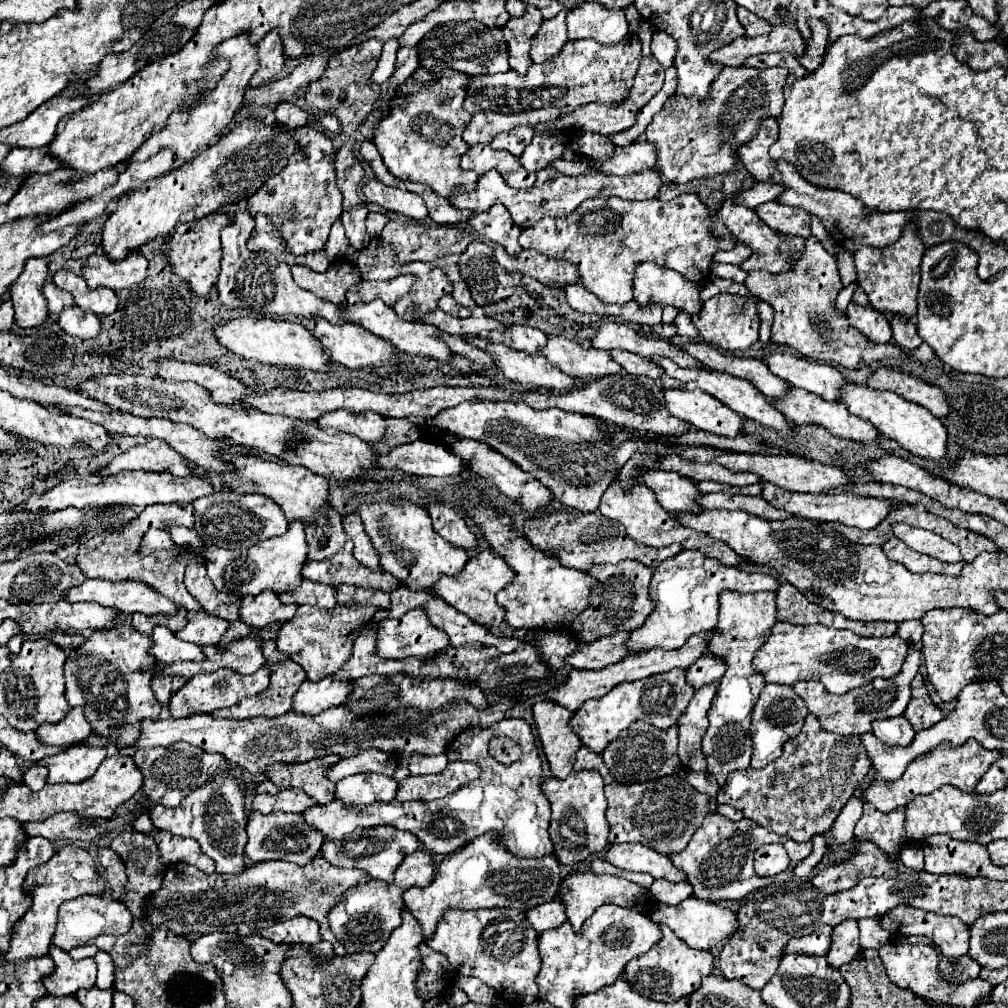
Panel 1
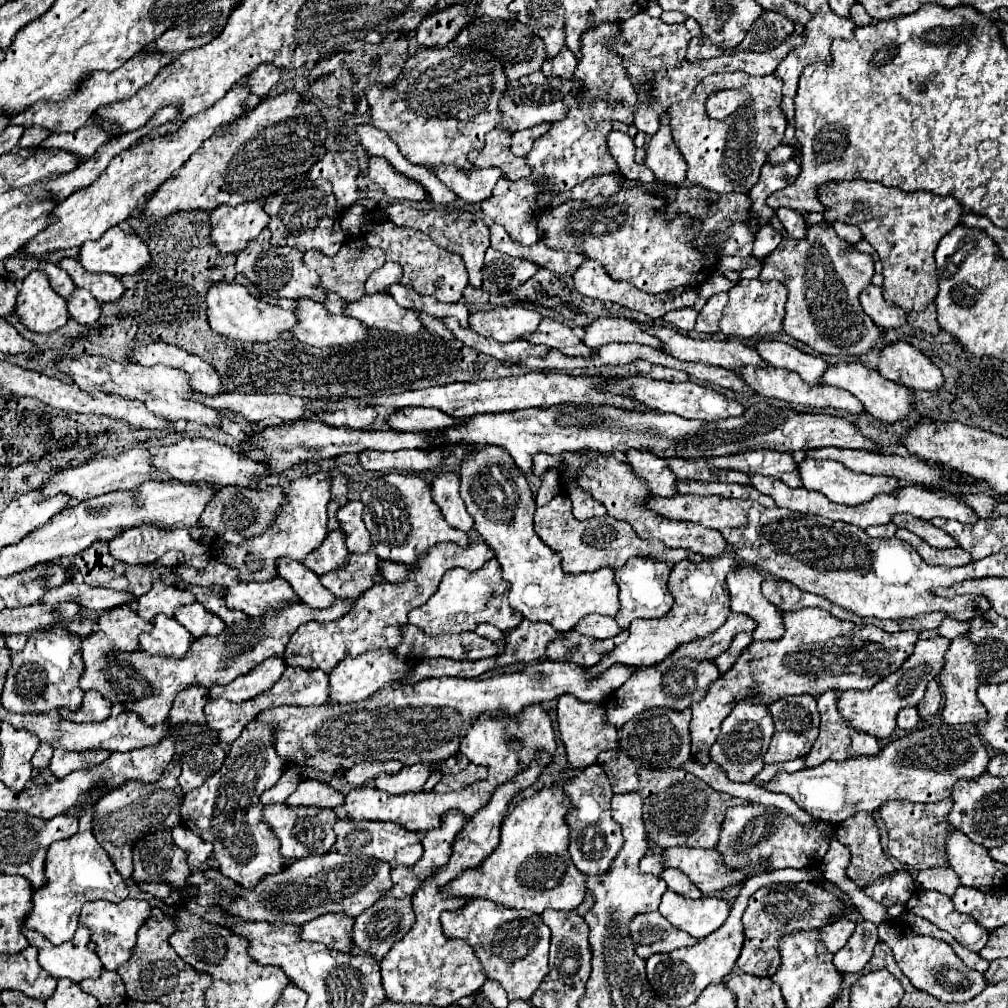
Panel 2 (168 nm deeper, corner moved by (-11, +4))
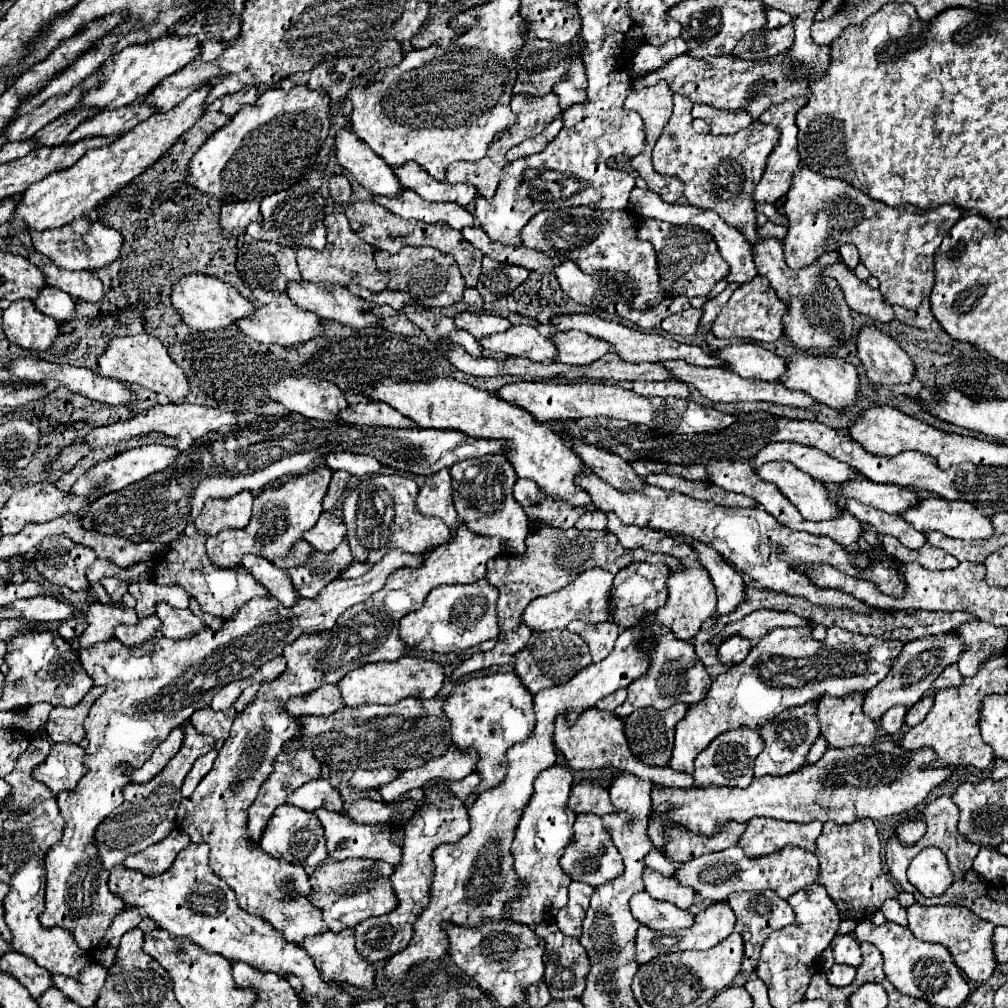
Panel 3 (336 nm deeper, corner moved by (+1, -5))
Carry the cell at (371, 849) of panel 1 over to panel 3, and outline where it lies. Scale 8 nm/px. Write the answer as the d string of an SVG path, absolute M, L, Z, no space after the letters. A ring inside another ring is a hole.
M314 811L314 815L320 819L324 827L324 837L328 843L328 855L336 861L350 859L350 857L362 857L362 859L374 859L374 861L386 861L390 865L398 865L402 859L402 849L392 841L390 827L384 827L384 823L366 825L366 823L354 823L348 819L346 813L332 813L332 811Z

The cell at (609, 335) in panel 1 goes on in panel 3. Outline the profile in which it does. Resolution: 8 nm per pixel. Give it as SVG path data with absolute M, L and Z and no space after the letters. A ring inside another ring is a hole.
M568 331L568 333L556 333L550 339L556 349L556 363L566 363L566 365L590 365L592 361L600 359L610 351L608 343L594 339L592 335L586 335L582 331Z

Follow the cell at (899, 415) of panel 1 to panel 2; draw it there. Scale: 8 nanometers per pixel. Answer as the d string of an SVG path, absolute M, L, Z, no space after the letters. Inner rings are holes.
M844 362L844 364L828 366L828 370L824 372L824 384L848 390L850 394L854 394L864 404L868 414L872 414L874 418L878 418L878 420L882 420L886 424L906 420L906 416L914 408L914 392L910 388L906 388L902 384L896 384L896 382L890 382L890 380L884 380L876 370L866 368L862 364L854 364L854 362L846 364Z

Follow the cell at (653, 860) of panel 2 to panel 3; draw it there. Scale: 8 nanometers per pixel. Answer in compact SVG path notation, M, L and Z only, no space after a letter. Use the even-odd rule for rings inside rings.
M652 849L648 855L646 855L646 867L652 867L664 875L674 875L674 863L666 859L666 855L658 849Z

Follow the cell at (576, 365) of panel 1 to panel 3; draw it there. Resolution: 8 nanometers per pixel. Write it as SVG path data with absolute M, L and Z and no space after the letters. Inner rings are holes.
M512 325L508 331L486 335L478 343L488 351L504 353L508 357L524 357L530 361L552 361L556 357L552 341L542 337L530 325Z

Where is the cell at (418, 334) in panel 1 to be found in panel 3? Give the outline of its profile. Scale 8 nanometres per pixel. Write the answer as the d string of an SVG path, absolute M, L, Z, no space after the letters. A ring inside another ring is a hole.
M302 279L300 283L288 283L286 295L298 307L320 315L320 319L332 319L358 329L380 325L380 319L370 313L368 301L344 287L316 287Z

